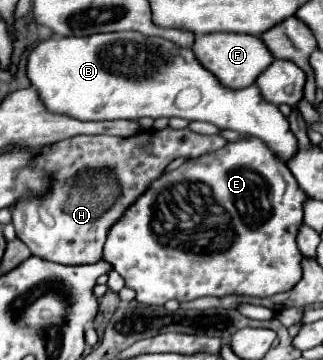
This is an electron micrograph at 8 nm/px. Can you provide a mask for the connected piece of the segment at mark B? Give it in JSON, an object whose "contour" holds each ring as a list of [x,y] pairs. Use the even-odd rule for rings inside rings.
{"contour":[[[112,32],[112,34],[92,34],[92,36],[84,36],[84,38],[76,38],[76,36],[68,36],[68,38],[50,38],[50,40],[46,40],[46,42],[40,42],[34,50],[32,50],[32,54],[30,54],[30,58],[28,58],[28,78],[30,78],[30,82],[32,82],[32,86],[36,86],[36,90],[40,92],[40,98],[44,100],[44,104],[46,104],[46,108],[50,110],[50,112],[68,112],[68,116],[76,116],[78,120],[120,120],[120,118],[126,118],[126,120],[140,120],[140,118],[172,118],[172,116],[178,116],[178,118],[184,118],[184,120],[204,120],[204,122],[212,122],[212,124],[216,124],[220,130],[236,130],[236,132],[240,132],[240,134],[246,134],[246,136],[256,136],[256,138],[260,138],[262,142],[266,142],[282,160],[288,160],[290,156],[294,156],[294,152],[298,150],[298,140],[296,140],[296,136],[290,132],[290,126],[288,126],[288,120],[282,116],[282,112],[280,112],[280,108],[276,106],[276,104],[270,104],[270,102],[266,102],[264,98],[262,98],[262,94],[260,94],[260,90],[258,90],[258,86],[256,84],[252,84],[252,86],[248,86],[248,88],[240,88],[240,90],[232,90],[232,88],[226,88],[226,86],[222,86],[220,84],[220,80],[212,74],[212,72],[208,72],[198,60],[196,60],[196,56],[194,56],[194,52],[190,50],[190,48],[182,48],[182,46],[178,46],[178,44],[174,44],[174,42],[170,42],[170,40],[164,40],[164,38],[158,38],[158,36],[144,36],[144,34],[140,34],[140,32]],[[196,88],[196,92],[190,92],[190,108],[184,108],[182,104],[180,104],[180,94],[182,92],[186,92],[186,90],[194,90]]]}

